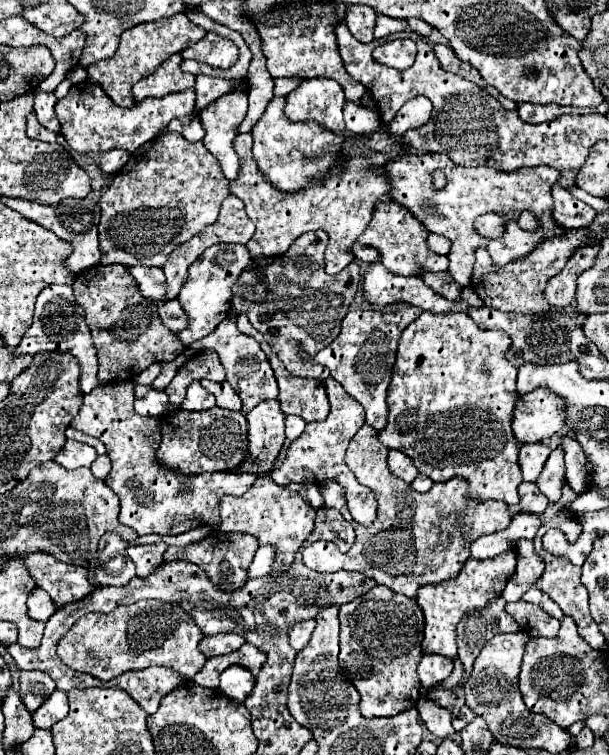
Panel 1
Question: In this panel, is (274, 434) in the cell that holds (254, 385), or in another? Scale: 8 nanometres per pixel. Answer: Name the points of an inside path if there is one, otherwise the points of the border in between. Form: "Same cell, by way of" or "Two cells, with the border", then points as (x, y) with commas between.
Two cells, with the border (245, 415), (247, 415), (251, 410), (253, 410), (253, 408), (255, 408), (255, 406), (258, 406), (261, 402), (264, 402), (265, 400), (278, 399)

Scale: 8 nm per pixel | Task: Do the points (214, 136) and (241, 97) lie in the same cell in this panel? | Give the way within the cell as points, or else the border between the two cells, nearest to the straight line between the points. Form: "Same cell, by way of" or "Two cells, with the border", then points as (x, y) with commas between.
Same cell, by way of (230, 119)

